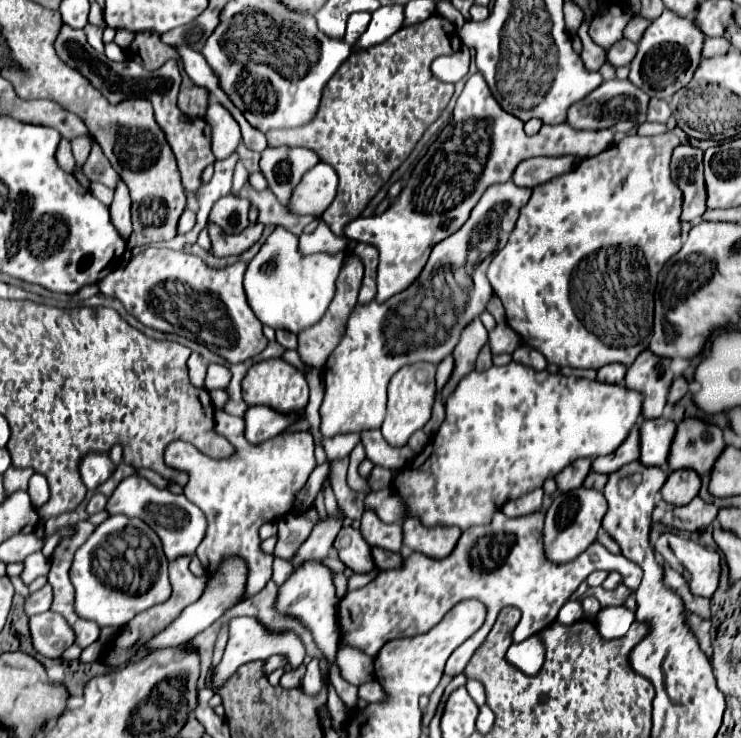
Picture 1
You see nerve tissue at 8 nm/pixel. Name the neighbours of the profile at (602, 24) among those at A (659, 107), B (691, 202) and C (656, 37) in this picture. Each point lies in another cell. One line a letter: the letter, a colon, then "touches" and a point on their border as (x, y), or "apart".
A: apart
B: apart
C: apart

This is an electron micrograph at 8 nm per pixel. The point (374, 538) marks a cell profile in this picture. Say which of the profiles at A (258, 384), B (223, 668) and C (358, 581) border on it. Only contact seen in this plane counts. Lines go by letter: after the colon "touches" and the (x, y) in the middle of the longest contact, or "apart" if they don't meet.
A: apart
B: apart
C: apart

